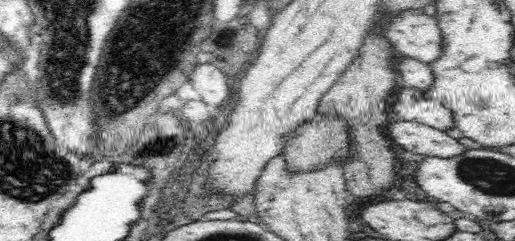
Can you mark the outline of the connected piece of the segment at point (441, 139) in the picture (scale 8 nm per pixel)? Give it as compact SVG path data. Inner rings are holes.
M395 122L391 125L393 141L400 149L412 154L442 159L464 155L468 149L446 132L414 122Z

